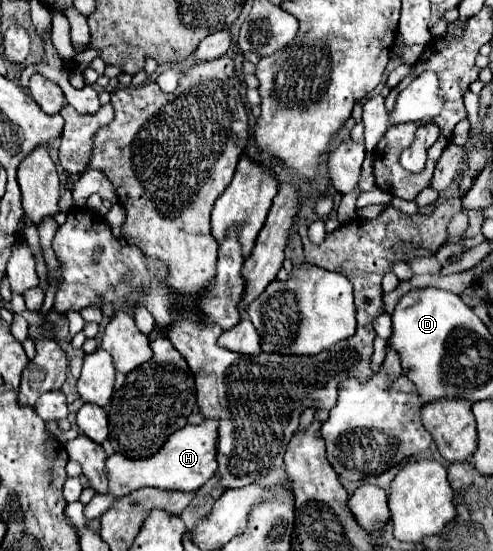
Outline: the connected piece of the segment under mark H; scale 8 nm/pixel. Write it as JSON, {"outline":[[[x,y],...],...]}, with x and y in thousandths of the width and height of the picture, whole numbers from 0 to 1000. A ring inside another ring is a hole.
{"outline":[[[416,760],[408,771],[379,768],[359,779],[339,804],[298,833],[258,833],[245,822],[233,822],[217,833],[213,855],[221,866],[221,884],[233,902],[262,898],[286,884],[323,884],[323,887],[359,887],[359,891],[400,891],[412,884],[440,855],[440,775],[436,760]]]}

